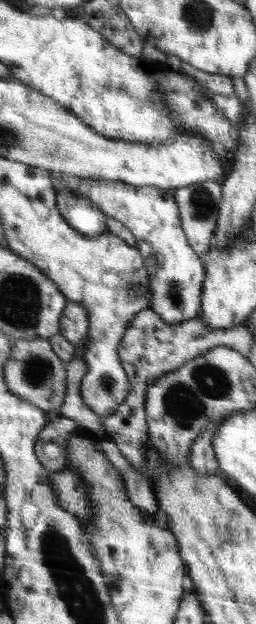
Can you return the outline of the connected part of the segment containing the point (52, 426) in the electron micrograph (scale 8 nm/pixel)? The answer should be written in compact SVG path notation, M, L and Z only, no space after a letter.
M61 414L41 428L34 449L43 467L53 472L64 468L67 462L67 438L72 431L80 431L79 426Z

